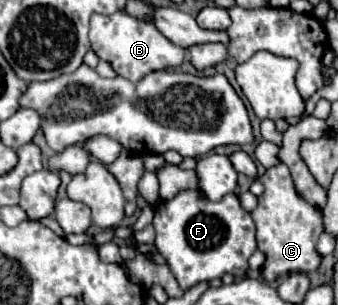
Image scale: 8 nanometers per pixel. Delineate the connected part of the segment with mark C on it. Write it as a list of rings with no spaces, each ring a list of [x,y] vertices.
[[[284,163],[268,168],[260,182],[264,184],[264,194],[258,198],[258,206],[254,208],[252,218],[256,222],[256,242],[258,248],[266,254],[266,262],[262,266],[262,280],[276,282],[282,274],[288,272],[314,272],[318,270],[322,256],[316,252],[316,242],[322,234],[322,214],[318,208],[310,206],[296,194],[290,172]]]

